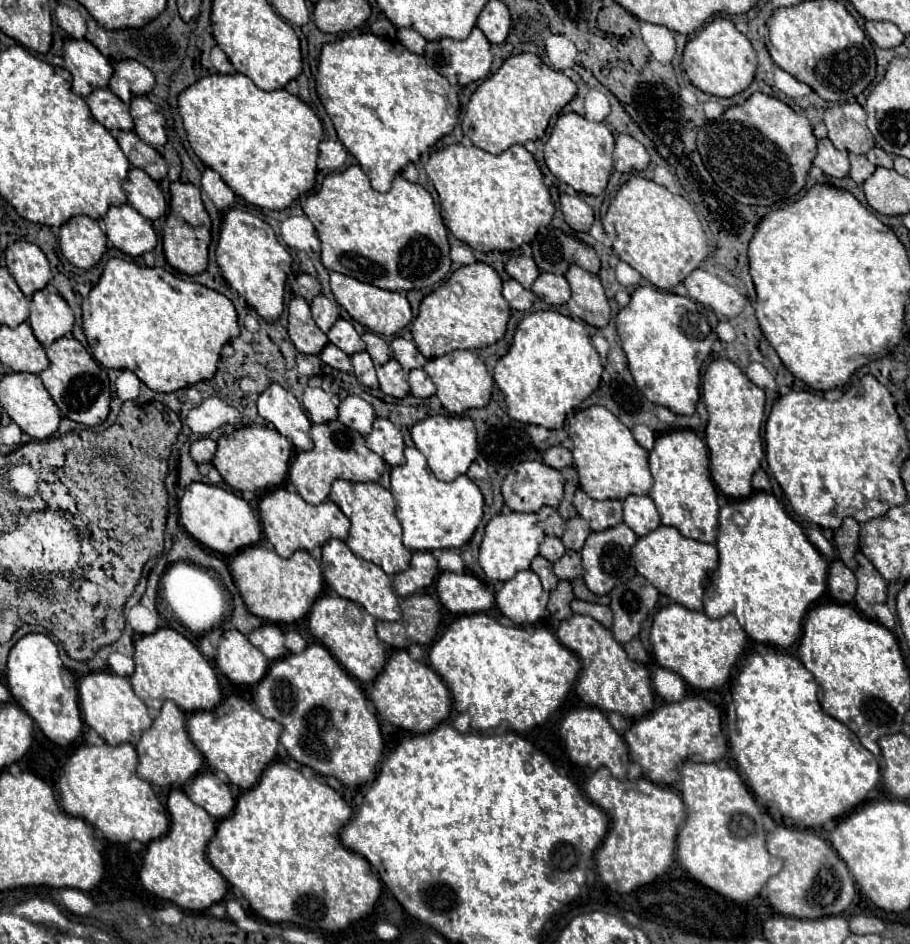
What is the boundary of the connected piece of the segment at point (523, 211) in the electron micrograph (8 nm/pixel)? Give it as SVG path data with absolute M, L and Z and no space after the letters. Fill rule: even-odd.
M462 143L448 145L430 155L424 165L430 181L434 183L440 197L440 212L444 223L454 237L468 243L478 251L514 251L522 243L530 243L540 225L548 225L554 215L554 205L548 193L548 187L542 183L542 171L536 165L534 157L522 147L512 145L500 155L492 155L482 151L480 147L466 147Z

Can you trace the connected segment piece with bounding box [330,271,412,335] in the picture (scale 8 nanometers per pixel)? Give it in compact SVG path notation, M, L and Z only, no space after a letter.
M336 271L330 273L330 287L332 287L336 301L350 313L350 317L378 335L396 335L400 329L404 329L412 321L410 303L404 293L386 291L386 289L374 287L370 283L362 283L358 279L352 279Z

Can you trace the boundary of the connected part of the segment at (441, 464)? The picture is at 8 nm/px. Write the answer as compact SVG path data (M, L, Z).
M432 415L412 427L412 441L416 449L426 457L432 473L440 481L452 481L458 475L464 475L470 463L478 457L478 439L476 429L470 417L462 415Z

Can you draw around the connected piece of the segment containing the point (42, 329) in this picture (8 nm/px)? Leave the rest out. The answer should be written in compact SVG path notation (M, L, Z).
M38 291L30 303L28 323L30 323L36 339L44 347L48 347L56 339L60 339L72 331L74 313L60 295Z

